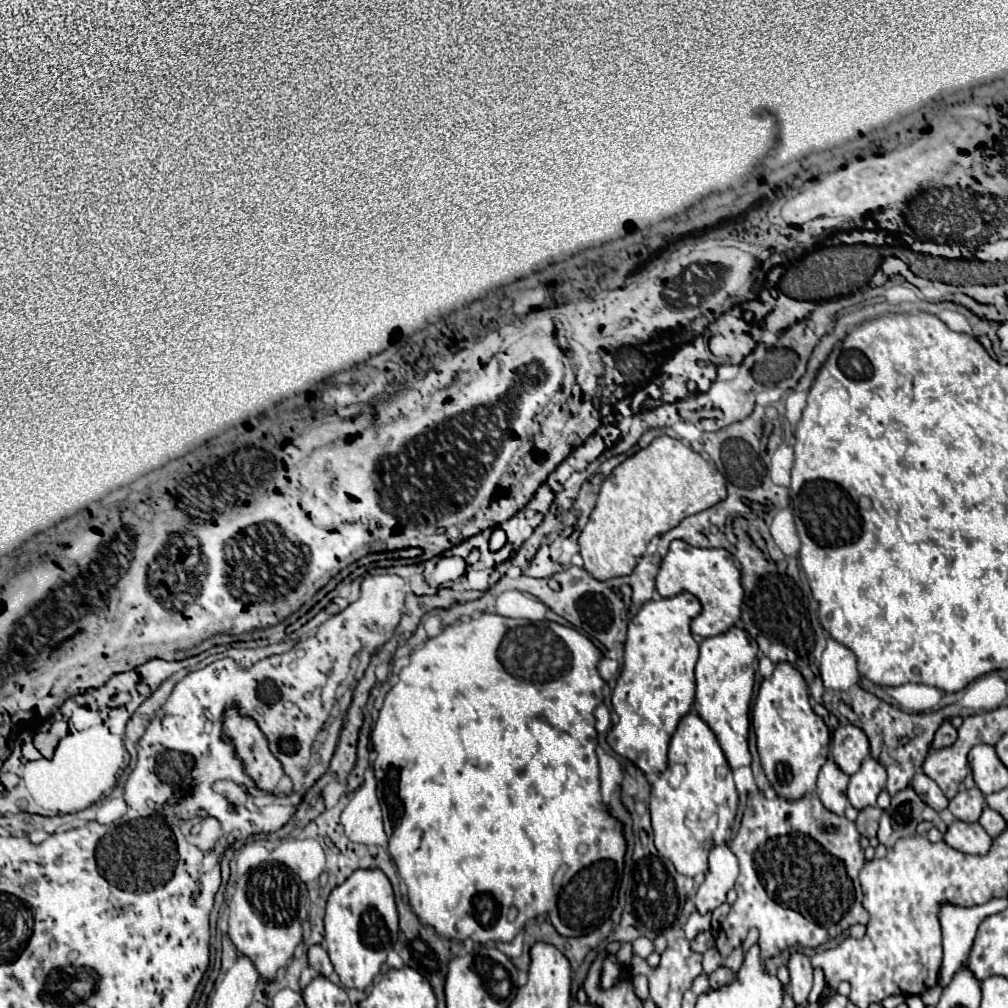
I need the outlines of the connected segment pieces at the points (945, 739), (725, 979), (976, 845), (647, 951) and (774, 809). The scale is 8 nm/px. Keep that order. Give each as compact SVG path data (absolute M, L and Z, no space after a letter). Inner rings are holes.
M946 720L946 722L938 728L938 732L934 734L934 740L932 740L930 748L940 750L940 748L946 748L946 746L952 746L952 742L956 740L956 736L958 736L956 728L952 728L952 724Z
M720 966L720 968L710 976L710 988L716 990L716 986L728 986L728 982L732 982L732 978L734 978L734 974L732 974L728 968Z
M954 820L948 826L944 842L948 842L952 848L964 854L976 854L976 856L984 856L992 848L992 838L980 824L966 824L960 820Z
M636 938L632 942L632 950L636 956L640 958L648 958L652 952L654 952L654 944L648 940L648 938Z
M752 792L742 826L730 842L730 850L740 864L740 876L734 884L740 900L732 906L716 938L722 958L744 942L750 928L758 928L760 958L768 960L794 944L818 948L854 924L866 926L868 912L862 906L858 880L864 866L864 852L858 840L860 834L854 822L828 812L816 794L788 802L784 798L766 800L762 792ZM764 910L768 910L766 918Z

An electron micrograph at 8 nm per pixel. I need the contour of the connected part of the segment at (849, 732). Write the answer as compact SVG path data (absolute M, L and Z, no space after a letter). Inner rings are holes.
M838 726L832 736L832 758L844 774L852 776L856 770L860 770L860 764L868 754L868 738L858 726Z

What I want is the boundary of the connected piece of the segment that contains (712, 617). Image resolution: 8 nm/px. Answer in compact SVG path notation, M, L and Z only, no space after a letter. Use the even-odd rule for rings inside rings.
M674 540L656 576L656 590L662 598L672 598L680 592L694 594L702 604L702 612L692 622L692 634L700 638L710 638L728 632L740 620L744 598L740 578L740 570L730 558L730 552L722 548L694 548L682 540Z

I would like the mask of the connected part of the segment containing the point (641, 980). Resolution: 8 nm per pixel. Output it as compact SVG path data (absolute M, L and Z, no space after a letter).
M634 976L632 978L632 986L634 986L634 990L636 990L636 996L642 1000L642 1002L646 1002L646 998L648 998L648 978L646 976Z

